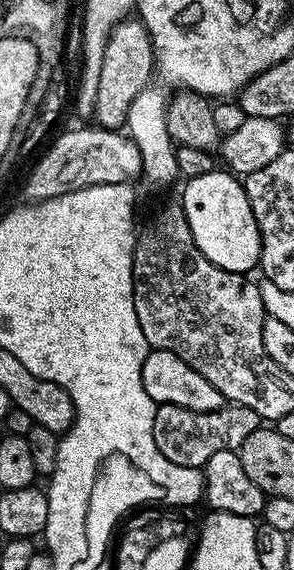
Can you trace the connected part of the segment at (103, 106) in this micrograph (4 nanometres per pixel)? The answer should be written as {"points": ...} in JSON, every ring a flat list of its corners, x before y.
{"points":[[127,19,114,26,100,63,100,83,96,87,96,99,92,106,92,117,98,120,95,122,104,129,121,130,136,95,151,84,155,73,154,45,145,23,141,19]]}

